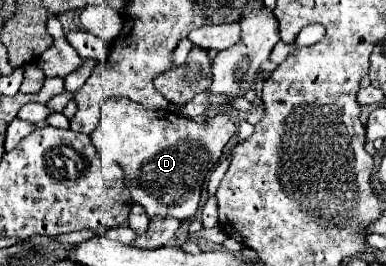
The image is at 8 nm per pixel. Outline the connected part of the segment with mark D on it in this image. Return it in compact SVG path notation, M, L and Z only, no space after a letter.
M113 97L103 103L101 119L99 119L99 125L93 131L91 139L97 145L99 153L101 151L109 153L123 167L125 181L127 181L127 187L131 189L133 201L145 209L145 213L151 221L155 217L163 217L163 219L175 217L175 219L183 221L183 219L189 219L195 215L203 181L205 181L207 173L213 171L215 165L219 163L219 157L223 155L223 149L225 149L227 141L235 135L235 131L237 131L237 125L233 123L233 119L227 113L217 113L211 119L199 121L199 119L189 119L189 117L169 113L163 109L153 111L153 109L147 109L125 97Z

